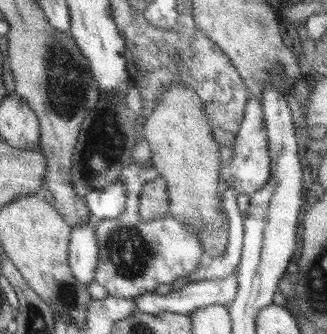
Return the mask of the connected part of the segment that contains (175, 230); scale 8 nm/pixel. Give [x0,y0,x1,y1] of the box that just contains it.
[94,158,203,299]

